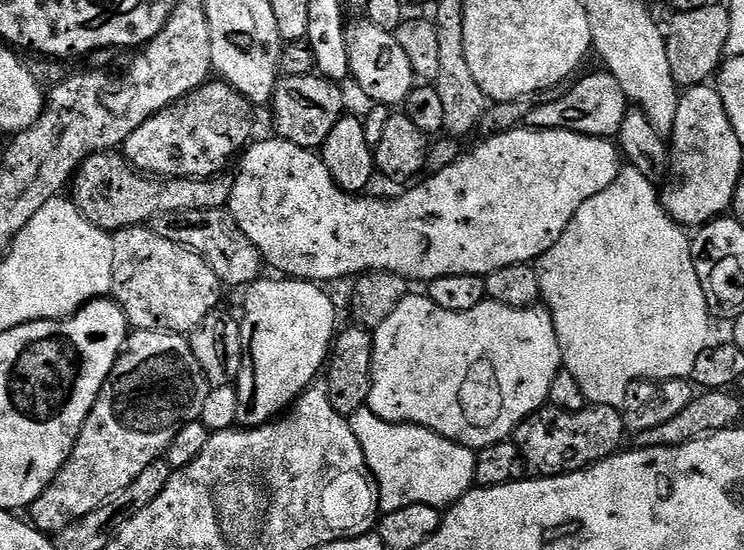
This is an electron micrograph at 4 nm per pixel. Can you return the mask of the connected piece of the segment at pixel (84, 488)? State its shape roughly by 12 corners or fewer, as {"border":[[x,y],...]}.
{"border":[[133,331],[30,509],[61,532],[200,419],[191,343]]}

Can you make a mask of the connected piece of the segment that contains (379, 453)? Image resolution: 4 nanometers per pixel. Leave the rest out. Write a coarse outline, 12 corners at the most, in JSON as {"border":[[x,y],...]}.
{"border":[[353,412],[380,512],[447,509],[476,452],[416,424]]}

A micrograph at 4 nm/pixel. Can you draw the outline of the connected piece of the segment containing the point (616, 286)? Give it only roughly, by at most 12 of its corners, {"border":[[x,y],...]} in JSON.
{"border":[[631,166],[535,261],[589,405],[712,332],[689,233]]}

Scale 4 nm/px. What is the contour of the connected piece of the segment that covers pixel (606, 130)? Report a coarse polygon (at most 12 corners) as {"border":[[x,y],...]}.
{"border":[[581,75],[527,127],[619,137],[630,111],[618,78]]}

